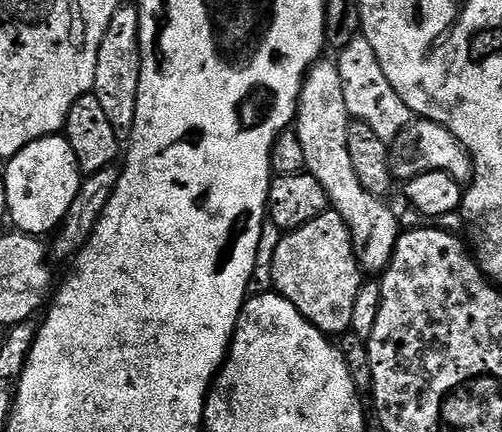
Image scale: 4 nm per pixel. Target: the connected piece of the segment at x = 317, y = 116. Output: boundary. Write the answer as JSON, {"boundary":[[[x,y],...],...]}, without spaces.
{"boundary":[[[321,60],[308,71],[296,106],[294,129],[302,144],[304,168],[326,188],[331,209],[342,216],[352,237],[352,247],[360,261],[361,271],[382,272],[390,264],[396,242],[402,233],[397,211],[387,206],[385,199],[372,195],[354,174],[353,161],[347,152],[347,128],[350,117],[342,90],[342,77],[335,61]]]}

